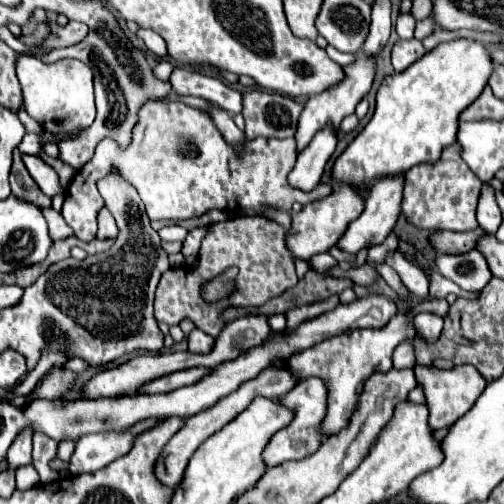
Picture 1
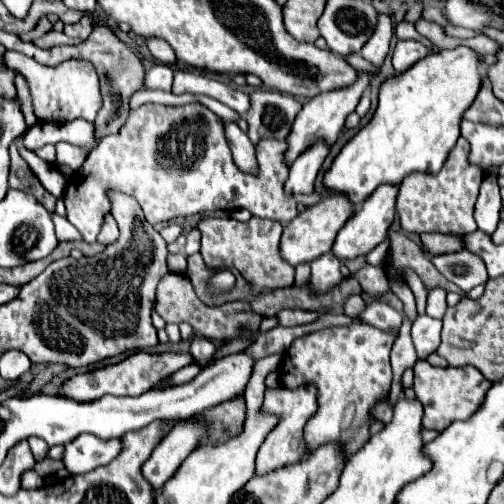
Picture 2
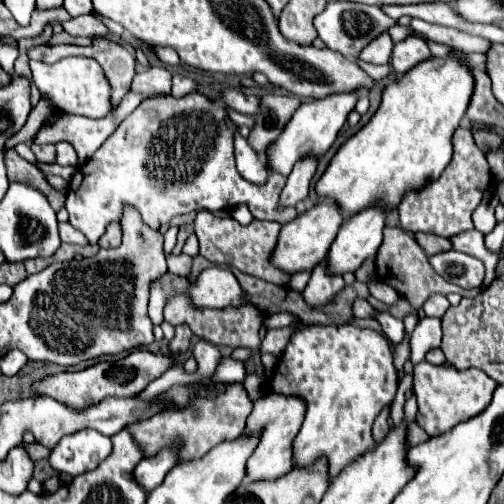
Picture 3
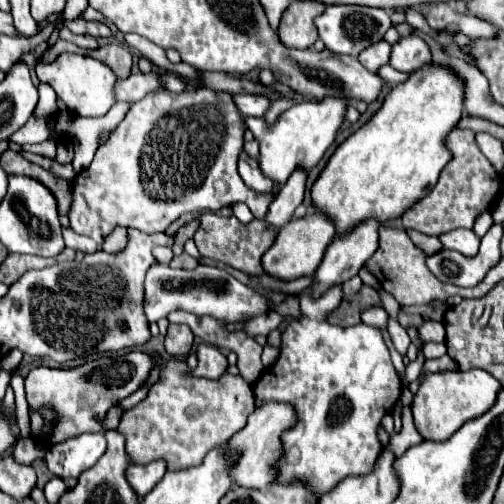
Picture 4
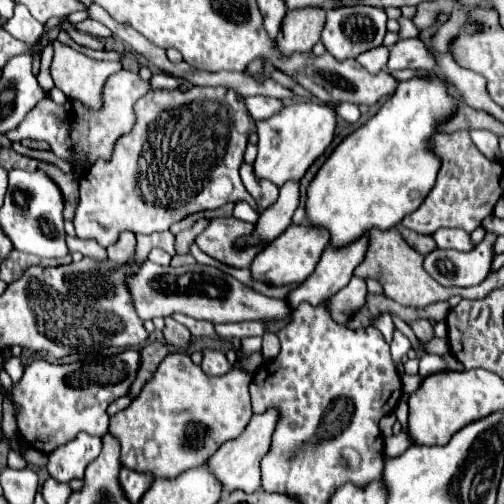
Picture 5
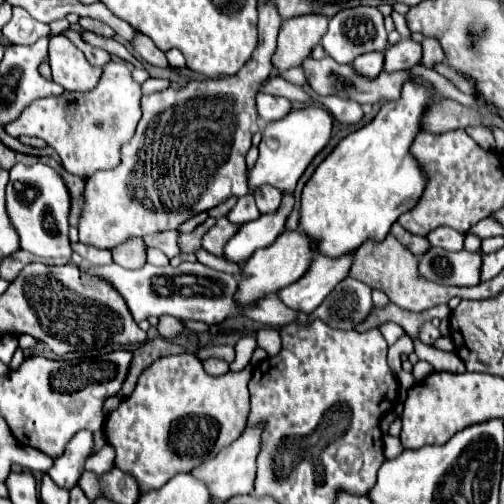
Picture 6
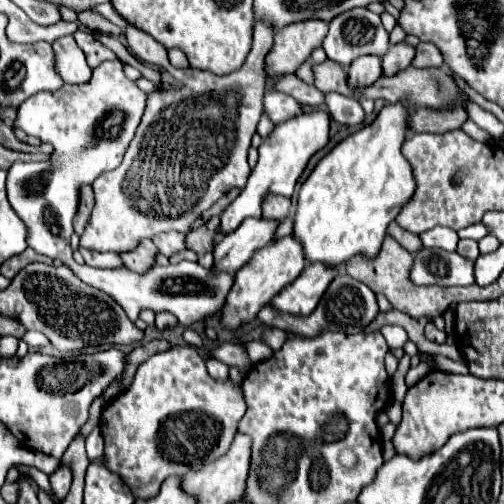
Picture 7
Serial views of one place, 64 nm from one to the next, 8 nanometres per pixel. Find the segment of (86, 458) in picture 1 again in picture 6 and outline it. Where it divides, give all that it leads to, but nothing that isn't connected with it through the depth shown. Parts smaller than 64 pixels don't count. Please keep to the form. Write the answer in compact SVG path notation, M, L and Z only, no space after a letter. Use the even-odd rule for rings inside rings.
M80 430L66 446L64 454L54 458L54 466L48 476L62 488L74 488L84 472L84 462L94 454L94 436L88 430Z

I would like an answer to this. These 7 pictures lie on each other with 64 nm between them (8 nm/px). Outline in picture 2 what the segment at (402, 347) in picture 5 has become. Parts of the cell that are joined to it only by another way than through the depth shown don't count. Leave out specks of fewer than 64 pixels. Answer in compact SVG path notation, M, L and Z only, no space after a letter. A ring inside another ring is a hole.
M374 300L374 302L366 302L366 308L356 316L360 322L364 324L372 324L376 328L382 330L390 330L390 328L400 328L402 324L402 312L394 310L390 304L386 304L384 300Z

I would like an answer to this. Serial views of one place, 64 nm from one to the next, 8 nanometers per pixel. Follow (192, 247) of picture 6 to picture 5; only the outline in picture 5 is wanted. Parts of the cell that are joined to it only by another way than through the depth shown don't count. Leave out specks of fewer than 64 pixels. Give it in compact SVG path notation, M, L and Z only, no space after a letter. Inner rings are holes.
M202 218L202 220L194 222L190 228L182 230L182 232L176 236L176 254L186 254L186 252L188 252L188 246L190 246L190 244L194 242L194 238L206 228L206 224L208 224L208 220Z

